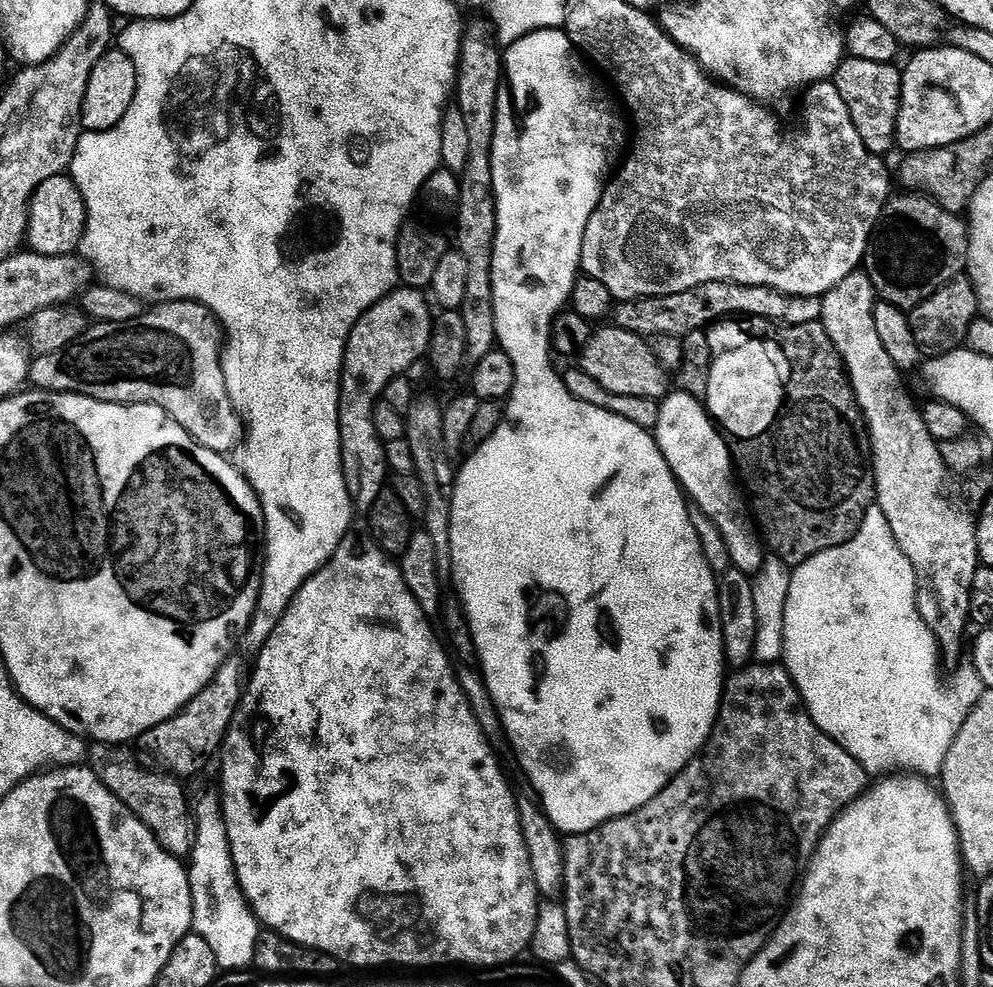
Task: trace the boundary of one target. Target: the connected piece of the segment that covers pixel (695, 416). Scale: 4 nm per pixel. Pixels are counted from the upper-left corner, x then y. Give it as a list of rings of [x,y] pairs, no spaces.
[[[687,390],[679,391],[669,391],[659,401],[658,422],[654,429],[656,444],[662,450],[670,470],[676,475],[685,497],[714,522],[721,534],[744,532],[744,518],[750,512],[746,500],[740,497],[741,485],[734,471],[729,441],[716,421],[709,416],[701,397]]]

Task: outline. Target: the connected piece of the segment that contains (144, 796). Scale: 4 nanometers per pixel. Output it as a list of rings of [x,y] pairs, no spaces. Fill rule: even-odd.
[[[108,764],[102,771],[102,779],[121,802],[160,840],[160,845],[173,856],[188,858],[196,845],[196,822],[188,796],[179,779],[163,771],[139,772],[132,768],[127,772],[116,764]]]

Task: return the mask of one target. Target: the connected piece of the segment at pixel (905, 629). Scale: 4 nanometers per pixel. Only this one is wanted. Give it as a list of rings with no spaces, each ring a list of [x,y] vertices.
[[[878,506],[869,508],[864,516],[862,526],[842,546],[834,546],[830,550],[822,550],[814,554],[806,562],[795,565],[791,569],[790,594],[786,594],[786,618],[784,619],[784,654],[782,663],[792,675],[796,689],[800,692],[800,699],[808,709],[810,718],[824,733],[838,746],[842,746],[852,755],[869,774],[890,774],[895,770],[907,770],[912,774],[919,774],[925,778],[939,773],[942,762],[958,734],[964,719],[974,703],[973,693],[955,692],[952,688],[944,688],[940,681],[940,655],[942,649],[932,630],[926,626],[920,607],[916,605],[918,588],[916,589],[916,568],[912,565],[913,557],[903,552],[886,522],[886,514]]]

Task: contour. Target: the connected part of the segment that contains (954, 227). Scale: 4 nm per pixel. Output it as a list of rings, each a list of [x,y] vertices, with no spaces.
[[[908,190],[903,194],[905,196],[893,195],[886,205],[887,211],[876,221],[872,237],[868,239],[864,251],[862,270],[870,278],[873,289],[881,301],[901,310],[911,310],[965,271],[970,228],[957,213],[947,212],[932,197],[915,190]]]

